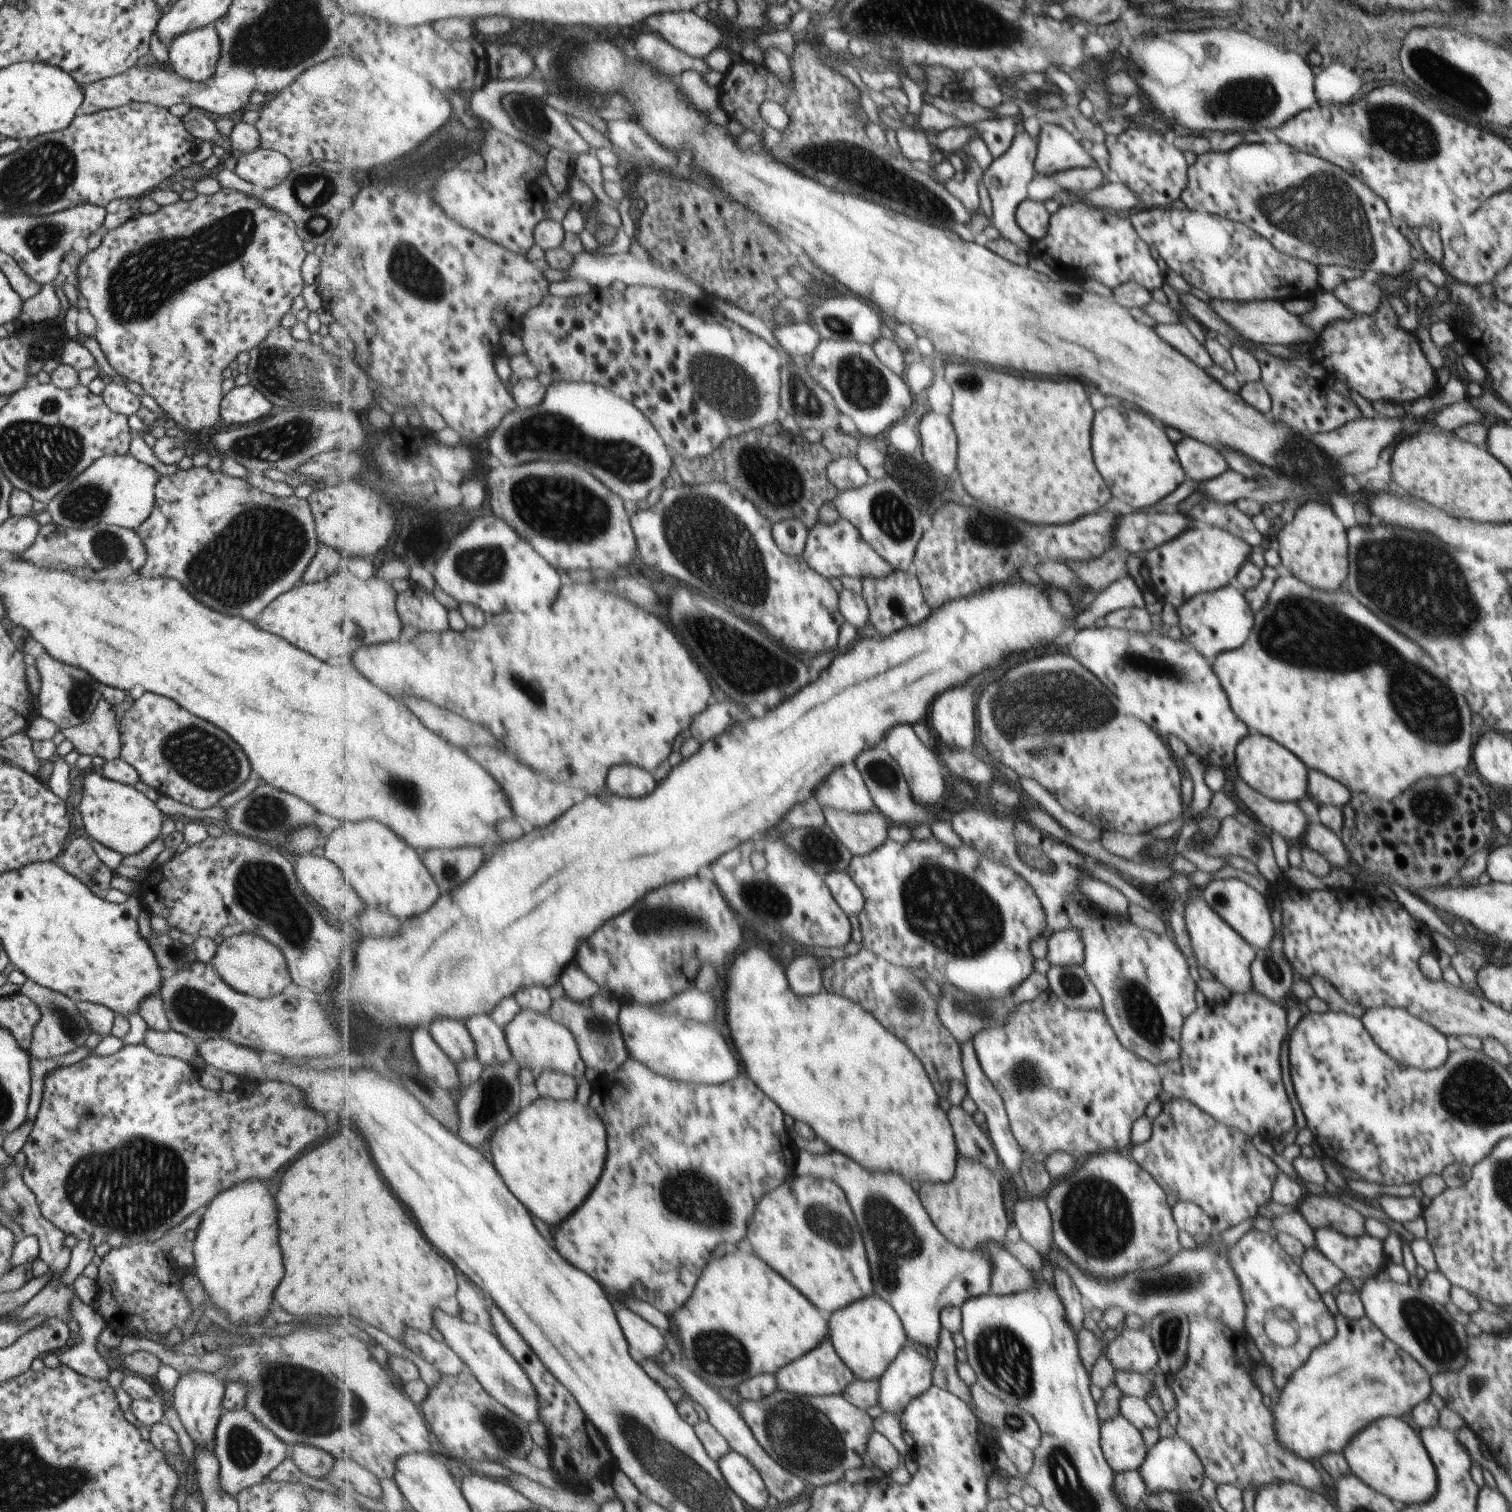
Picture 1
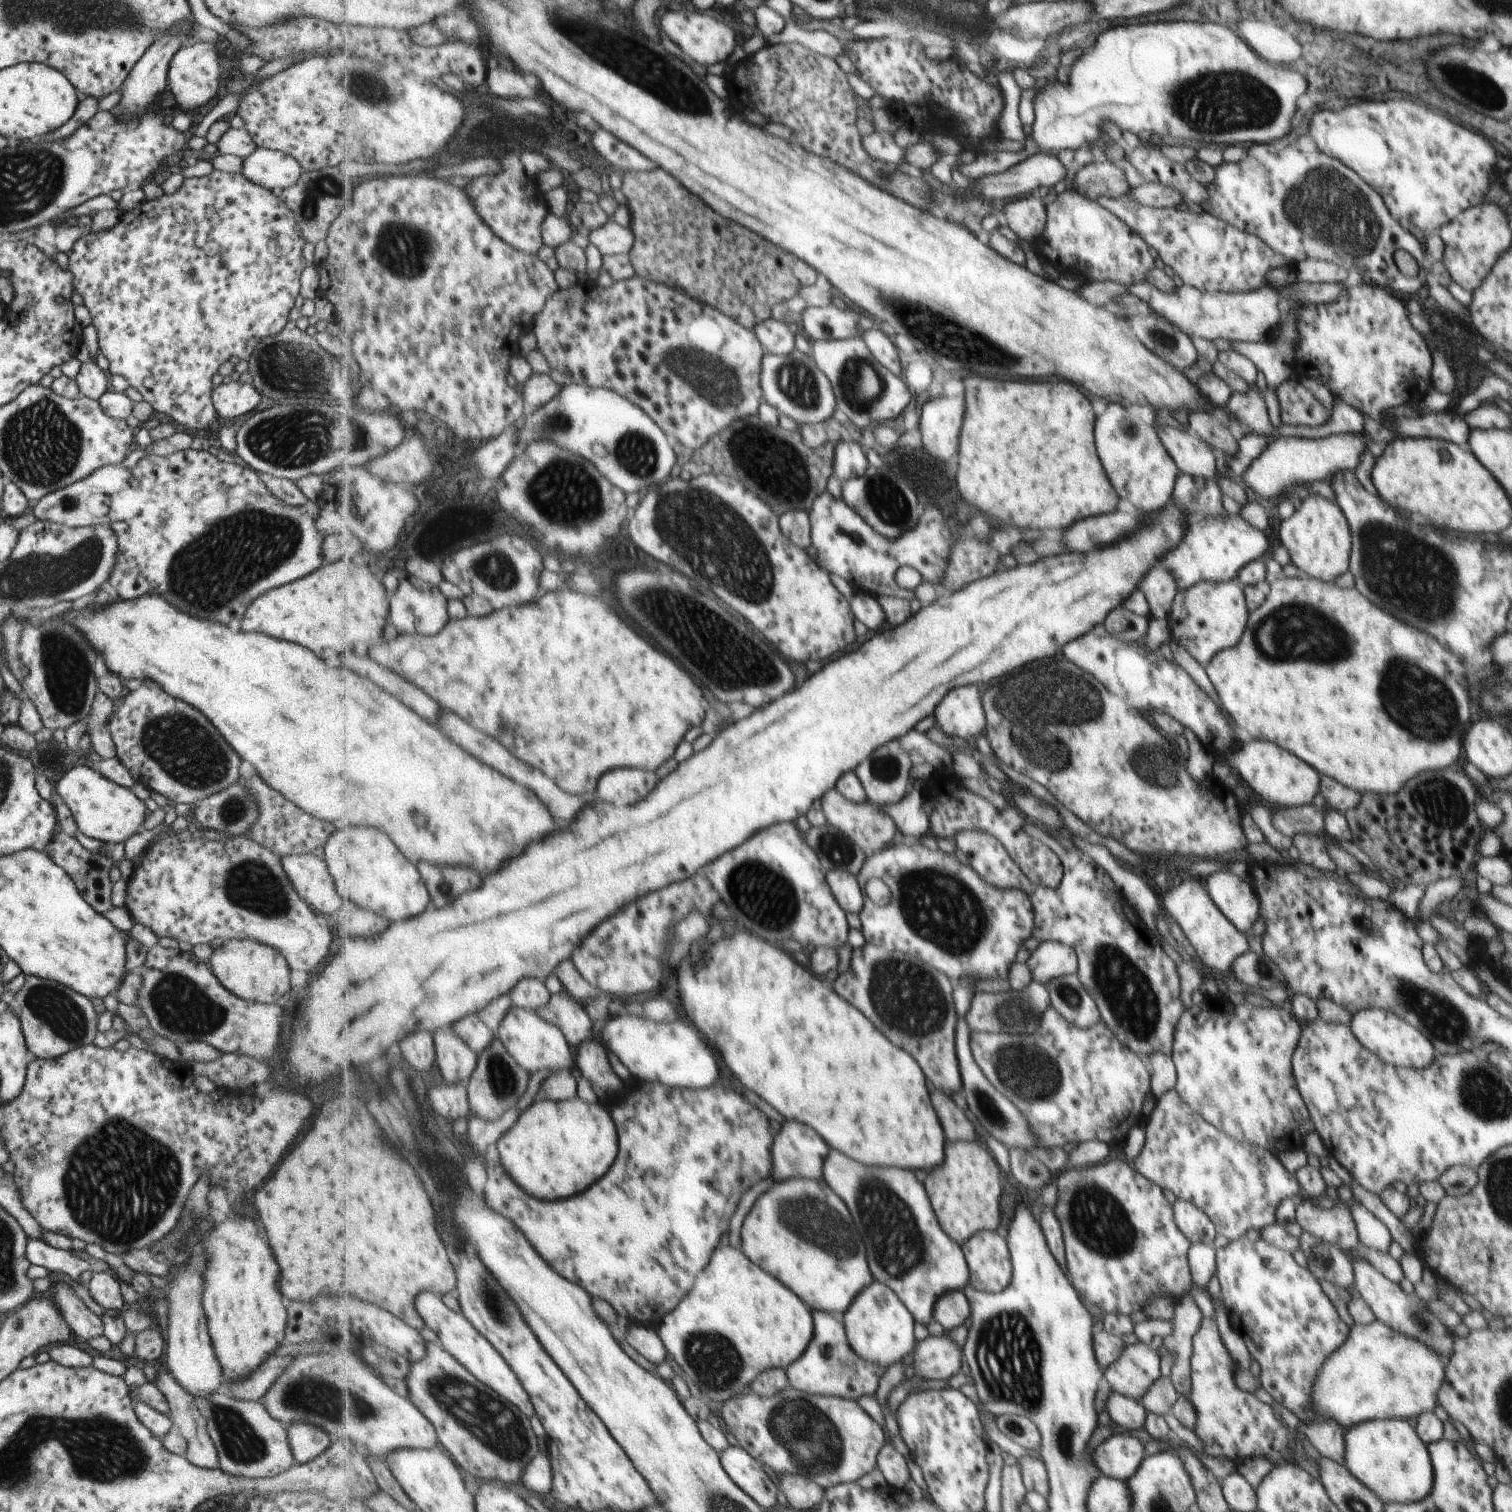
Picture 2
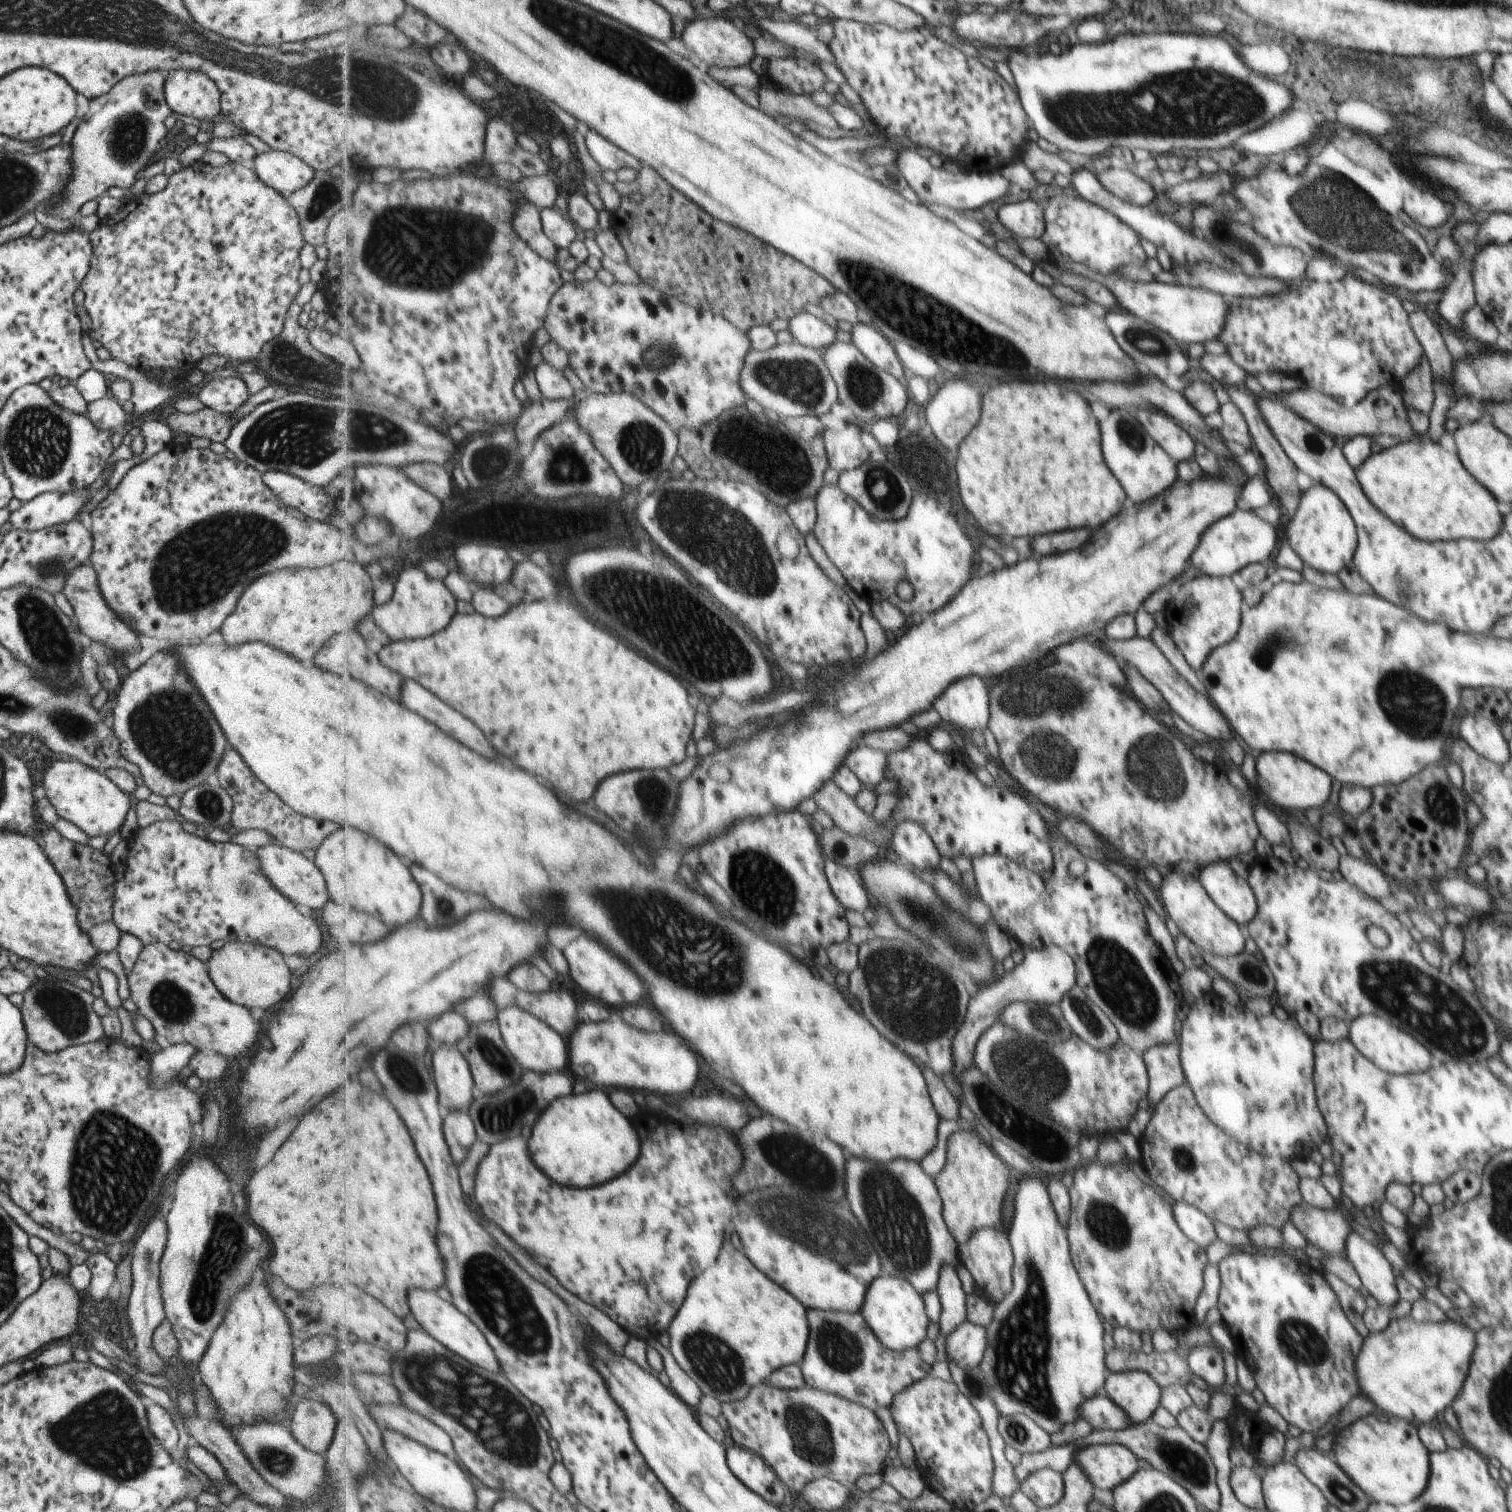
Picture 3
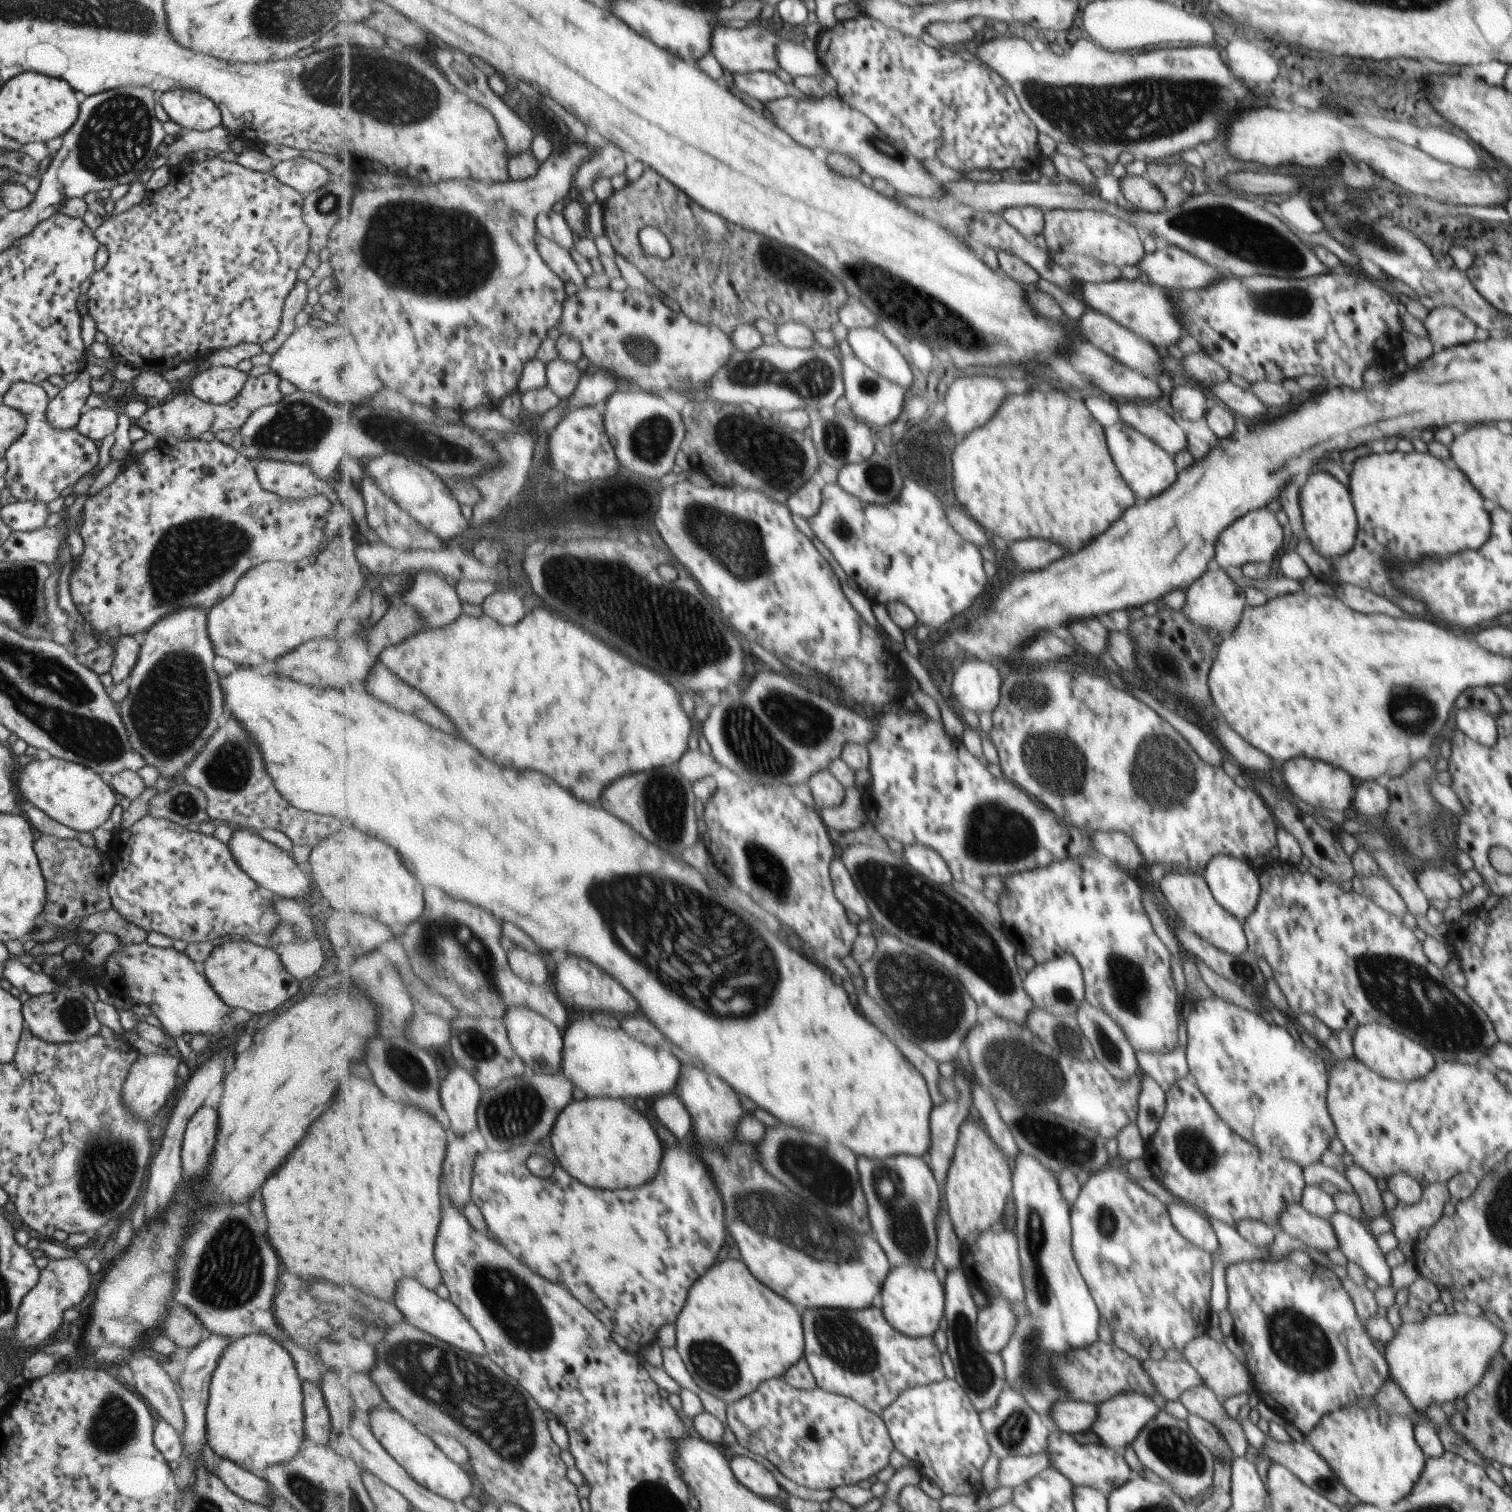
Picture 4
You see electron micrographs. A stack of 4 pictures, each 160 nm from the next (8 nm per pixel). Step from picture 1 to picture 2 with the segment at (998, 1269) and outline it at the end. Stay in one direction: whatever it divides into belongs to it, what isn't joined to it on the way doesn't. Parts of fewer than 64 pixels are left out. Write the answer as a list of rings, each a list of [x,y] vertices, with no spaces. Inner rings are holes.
[[[977,1232],[962,1248],[968,1260],[972,1286],[982,1293],[1005,1291],[1012,1276],[1005,1238],[999,1232]]]

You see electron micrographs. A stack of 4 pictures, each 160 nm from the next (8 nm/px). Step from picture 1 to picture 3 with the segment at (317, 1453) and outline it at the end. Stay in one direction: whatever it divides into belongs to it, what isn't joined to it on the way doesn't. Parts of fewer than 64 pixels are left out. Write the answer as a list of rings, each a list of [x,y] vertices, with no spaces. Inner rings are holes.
[[[301,1397],[292,1411],[288,1427],[304,1449],[323,1453],[331,1442],[337,1417],[321,1400]]]

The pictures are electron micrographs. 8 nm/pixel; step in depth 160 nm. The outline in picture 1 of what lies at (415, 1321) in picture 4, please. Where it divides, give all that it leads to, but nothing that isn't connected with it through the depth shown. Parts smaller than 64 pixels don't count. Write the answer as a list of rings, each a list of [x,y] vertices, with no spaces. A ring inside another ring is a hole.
[[[439,1309],[434,1314],[434,1326],[443,1336],[443,1340],[460,1356],[467,1369],[480,1380],[485,1390],[493,1395],[501,1404],[510,1408],[518,1417],[527,1424],[541,1421],[540,1398],[536,1386],[532,1383],[528,1373],[504,1347],[499,1337],[482,1328],[478,1323],[469,1323],[461,1317],[451,1316],[448,1312]]]

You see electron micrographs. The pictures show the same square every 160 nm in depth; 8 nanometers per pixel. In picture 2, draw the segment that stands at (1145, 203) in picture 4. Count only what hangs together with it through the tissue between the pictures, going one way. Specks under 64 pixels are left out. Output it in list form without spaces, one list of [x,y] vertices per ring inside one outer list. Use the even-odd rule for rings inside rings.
[[[1109,162],[1089,163],[1068,178],[1075,188],[1084,191],[1091,200],[1099,196],[1115,198],[1127,195],[1130,190],[1123,171]]]

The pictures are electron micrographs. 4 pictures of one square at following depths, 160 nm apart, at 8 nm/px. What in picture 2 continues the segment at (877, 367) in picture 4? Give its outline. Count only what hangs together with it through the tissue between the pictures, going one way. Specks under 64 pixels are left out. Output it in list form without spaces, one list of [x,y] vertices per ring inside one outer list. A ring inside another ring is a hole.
[[[874,327],[865,331],[861,337],[869,344],[873,356],[896,376],[901,377],[901,374],[903,374],[903,370],[901,370],[902,362],[899,358],[899,350],[892,342],[892,336],[885,330],[877,330]]]

